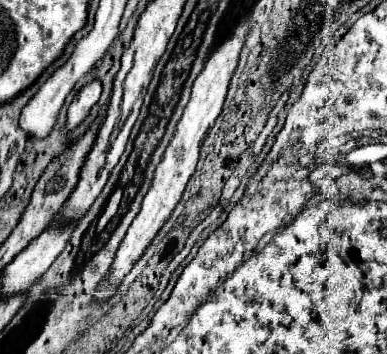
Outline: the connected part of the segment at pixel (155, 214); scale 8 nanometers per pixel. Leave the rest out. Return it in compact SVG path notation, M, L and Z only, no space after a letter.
M242 18L240 24L234 28L232 36L214 50L214 54L206 62L204 70L200 72L200 76L194 80L190 100L188 100L188 104L184 108L184 114L182 114L182 118L180 118L180 122L176 126L176 132L174 132L170 144L168 144L168 148L166 148L160 164L154 170L154 178L152 178L150 190L146 192L146 196L142 200L142 208L140 208L138 216L134 218L132 226L128 228L128 234L124 236L124 240L122 240L118 252L116 252L116 260L114 260L112 272L110 272L110 282L104 282L100 286L100 290L96 292L98 302L104 302L108 296L112 296L112 288L130 272L132 264L144 254L146 246L152 242L152 238L156 236L156 232L162 228L162 224L166 222L166 218L172 214L172 210L176 208L178 200L182 198L182 192L184 192L190 176L194 174L200 146L202 146L204 138L208 136L210 128L214 126L214 120L222 112L222 104L224 104L224 98L226 98L226 90L228 90L230 78L234 74L234 68L238 64L238 54L240 54L240 48L242 48L242 42L244 42L246 32L248 32L248 24L246 24L246 18Z

